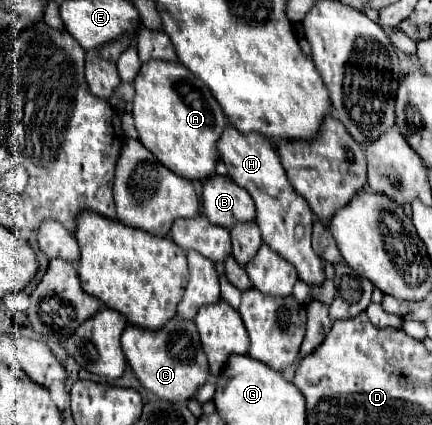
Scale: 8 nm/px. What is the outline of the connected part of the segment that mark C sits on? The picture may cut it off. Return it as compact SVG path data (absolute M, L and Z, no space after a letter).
M175 315L163 331L147 331L129 325L121 335L121 345L141 385L163 401L185 403L187 399L195 397L199 387L207 383L209 363L193 321Z

